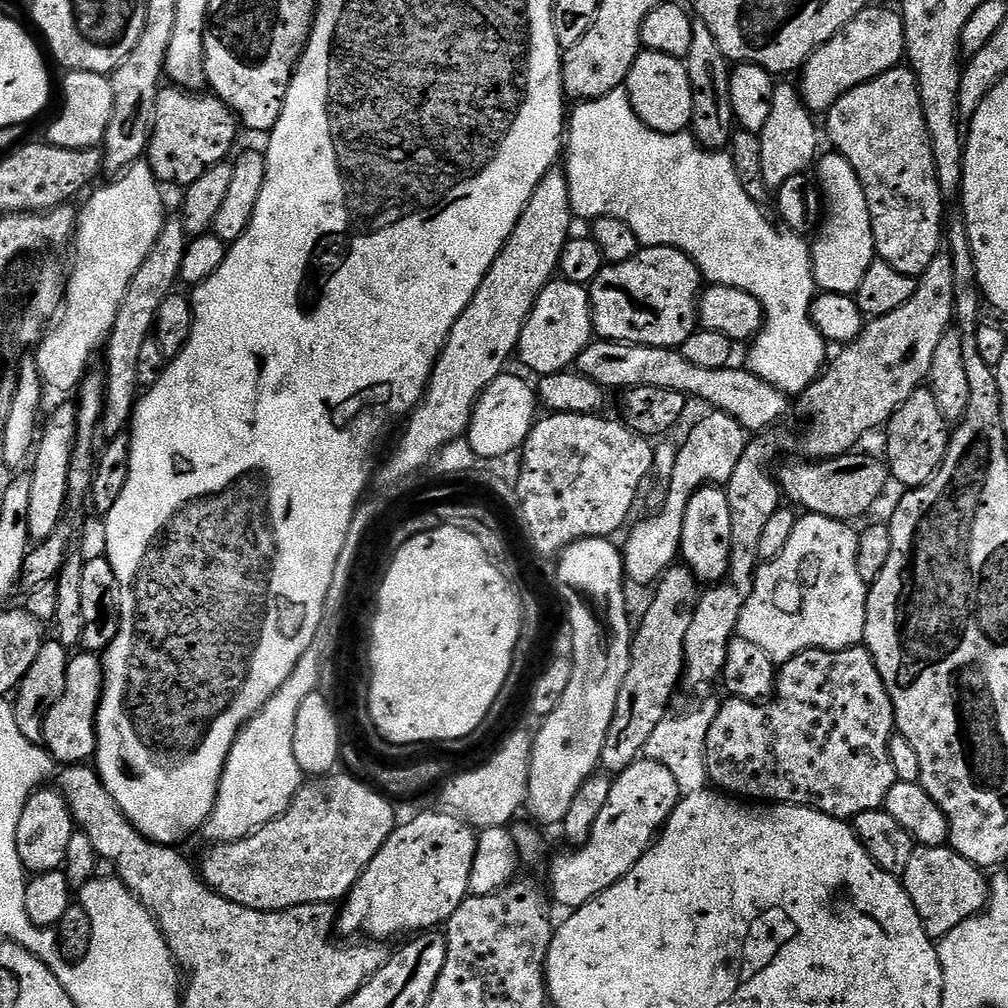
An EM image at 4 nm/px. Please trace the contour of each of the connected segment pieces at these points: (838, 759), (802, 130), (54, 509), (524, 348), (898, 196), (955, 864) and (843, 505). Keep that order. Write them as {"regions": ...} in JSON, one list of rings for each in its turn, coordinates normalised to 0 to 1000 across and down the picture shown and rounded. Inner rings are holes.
{"regions":[[[[850,641],[847,643],[836,643],[830,647],[824,647],[823,645],[815,645],[814,643],[805,643],[800,645],[796,649],[792,649],[788,653],[777,656],[773,660],[770,668],[770,685],[764,694],[759,694],[753,698],[749,698],[744,694],[727,694],[725,692],[719,693],[719,698],[715,697],[710,703],[710,711],[708,716],[704,716],[704,728],[700,728],[700,744],[698,745],[698,751],[700,752],[700,760],[702,761],[703,775],[711,783],[717,784],[719,787],[725,788],[730,792],[741,792],[746,796],[765,796],[768,798],[795,798],[797,802],[807,802],[812,804],[815,808],[827,811],[828,813],[836,813],[838,815],[848,814],[851,808],[855,808],[859,804],[867,804],[868,802],[876,802],[877,793],[883,788],[883,784],[889,778],[889,765],[887,764],[887,756],[883,756],[883,732],[887,729],[887,723],[889,720],[889,713],[887,712],[887,700],[883,696],[883,688],[879,685],[879,681],[875,677],[875,669],[871,669],[871,661],[867,661],[867,653],[862,649],[861,644],[856,641]]],[[[771,82],[764,105],[764,117],[760,117],[760,125],[752,132],[756,141],[756,173],[763,188],[774,188],[780,181],[780,177],[788,177],[801,172],[809,164],[812,158],[810,146],[813,145],[813,139],[810,136],[810,123],[806,119],[809,119],[807,112],[803,111],[802,106],[799,105],[798,99],[794,95],[793,86],[789,82]]],[[[74,400],[60,401],[52,410],[42,417],[42,428],[34,441],[34,451],[30,456],[30,510],[26,518],[30,518],[30,530],[33,537],[39,538],[50,534],[54,526],[64,515],[63,504],[68,503],[67,475],[69,474],[69,458],[71,446],[75,441],[75,424],[77,411]]],[[[559,276],[545,278],[534,292],[531,304],[526,308],[518,323],[514,357],[533,374],[554,371],[566,366],[571,356],[589,336],[585,290],[578,282],[570,282]]],[[[904,66],[884,67],[879,73],[835,93],[819,112],[819,119],[821,139],[825,142],[822,144],[847,165],[847,173],[851,173],[851,181],[855,181],[859,188],[859,204],[863,204],[870,255],[887,264],[891,272],[911,276],[935,246],[935,235],[938,230],[938,199],[933,191],[927,149],[915,113],[913,86]]],[[[910,839],[907,847],[903,847],[903,856],[899,859],[895,876],[899,887],[903,887],[903,895],[907,895],[907,903],[911,903],[911,911],[915,911],[915,919],[926,935],[932,935],[936,929],[942,927],[946,919],[958,915],[958,911],[968,909],[980,899],[982,873],[968,857],[962,856],[954,847],[950,847],[943,839],[936,841],[919,841]]],[[[846,446],[840,452],[828,452],[825,456],[812,456],[809,458],[794,458],[798,460],[778,460],[772,464],[772,479],[774,487],[779,493],[787,496],[785,499],[791,505],[808,512],[818,512],[838,518],[849,518],[852,512],[857,512],[873,496],[873,491],[883,481],[881,461],[869,452],[860,452],[854,446]]]]}

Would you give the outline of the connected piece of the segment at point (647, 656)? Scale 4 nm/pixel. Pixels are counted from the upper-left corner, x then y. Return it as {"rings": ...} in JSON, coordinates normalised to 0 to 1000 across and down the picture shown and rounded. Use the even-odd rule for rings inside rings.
{"rings":[[[672,558],[655,570],[649,586],[651,588],[635,619],[633,615],[627,633],[625,665],[621,665],[621,673],[617,673],[617,685],[613,685],[613,696],[609,696],[609,712],[605,712],[605,724],[601,724],[601,736],[597,736],[594,761],[604,768],[620,766],[639,750],[645,728],[649,728],[649,724],[653,724],[656,716],[664,710],[667,689],[677,679],[679,634],[681,625],[685,625],[696,583],[689,569]]]}

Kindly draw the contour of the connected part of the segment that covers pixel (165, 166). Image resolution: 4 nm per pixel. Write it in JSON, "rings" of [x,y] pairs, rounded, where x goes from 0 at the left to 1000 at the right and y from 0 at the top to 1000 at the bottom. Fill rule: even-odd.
{"rings":[[[163,85],[155,95],[157,110],[153,115],[151,136],[147,138],[145,162],[160,184],[186,185],[196,181],[196,177],[200,177],[200,173],[204,173],[204,169],[208,169],[213,163],[223,162],[231,154],[230,146],[234,143],[234,127],[236,128],[234,112],[217,95],[213,93],[198,94],[202,93],[195,93],[193,90],[184,89],[178,85]]]}

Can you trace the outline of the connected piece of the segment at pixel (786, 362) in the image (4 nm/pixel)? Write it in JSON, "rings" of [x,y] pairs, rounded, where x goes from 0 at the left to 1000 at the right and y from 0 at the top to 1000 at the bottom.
{"rings":[[[622,86],[610,87],[605,89],[605,93],[601,93],[597,97],[572,102],[568,107],[571,108],[568,111],[566,108],[565,118],[562,123],[562,159],[563,155],[562,174],[565,185],[565,204],[567,205],[568,215],[575,217],[576,214],[580,220],[591,218],[594,214],[617,216],[617,220],[621,220],[621,224],[625,224],[629,228],[629,232],[633,232],[636,243],[645,246],[661,244],[677,248],[693,264],[695,275],[699,279],[728,284],[732,288],[740,288],[740,292],[748,292],[748,296],[752,296],[752,300],[758,306],[758,324],[755,325],[750,336],[745,338],[743,345],[746,346],[743,347],[742,358],[740,358],[742,368],[748,370],[752,375],[764,379],[770,386],[779,391],[799,389],[818,364],[819,354],[822,352],[821,346],[823,346],[815,330],[809,325],[805,315],[806,299],[810,297],[812,287],[810,285],[810,277],[806,271],[806,247],[803,239],[797,233],[775,228],[773,225],[770,227],[758,215],[759,207],[755,203],[748,201],[744,196],[744,192],[740,192],[740,188],[736,188],[736,181],[732,181],[732,173],[728,169],[728,161],[721,150],[700,149],[692,142],[690,136],[682,130],[657,133],[642,127],[637,121],[637,117],[633,117],[633,113],[627,108]]]}

